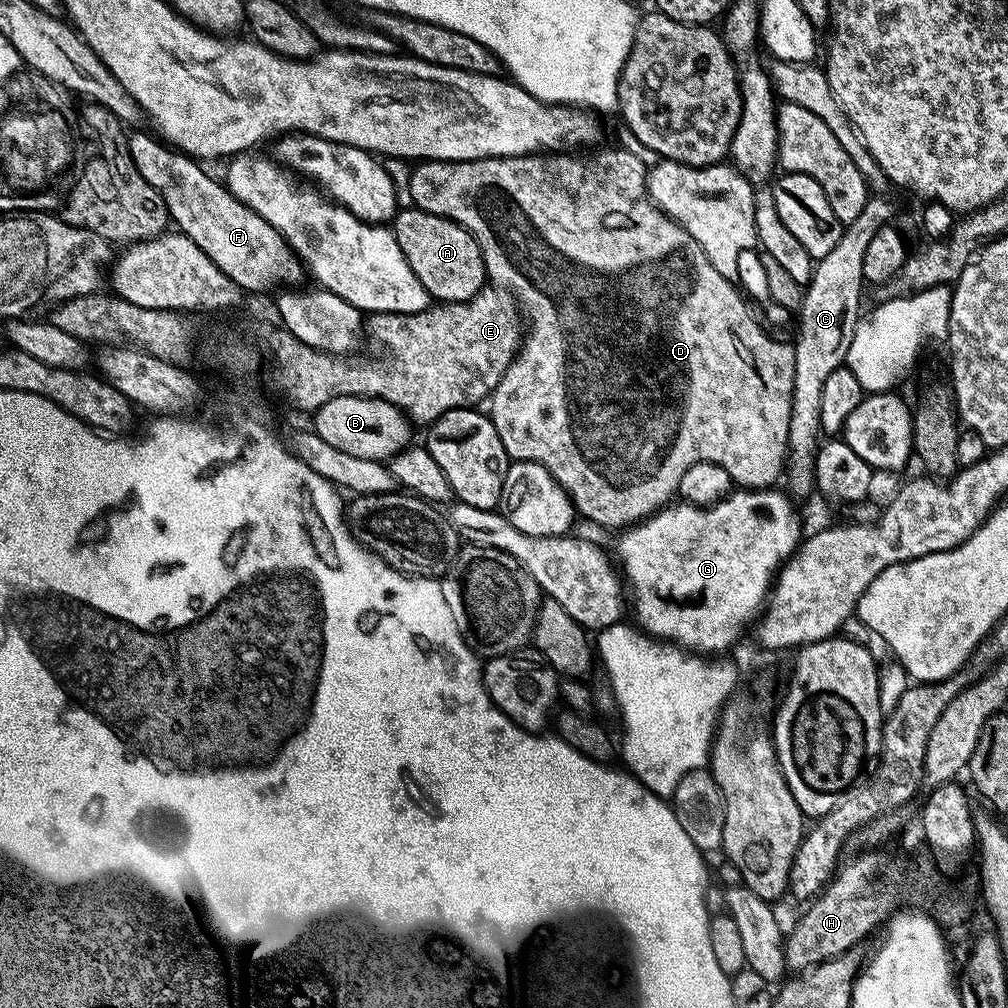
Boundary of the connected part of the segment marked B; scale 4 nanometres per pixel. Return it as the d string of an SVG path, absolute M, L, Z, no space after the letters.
M343 396L330 398L326 406L317 408L314 413L314 431L322 438L322 442L330 442L337 450L346 454L354 454L354 458L370 458L387 462L409 447L414 431L403 410L395 408L390 402L371 400L365 396Z

